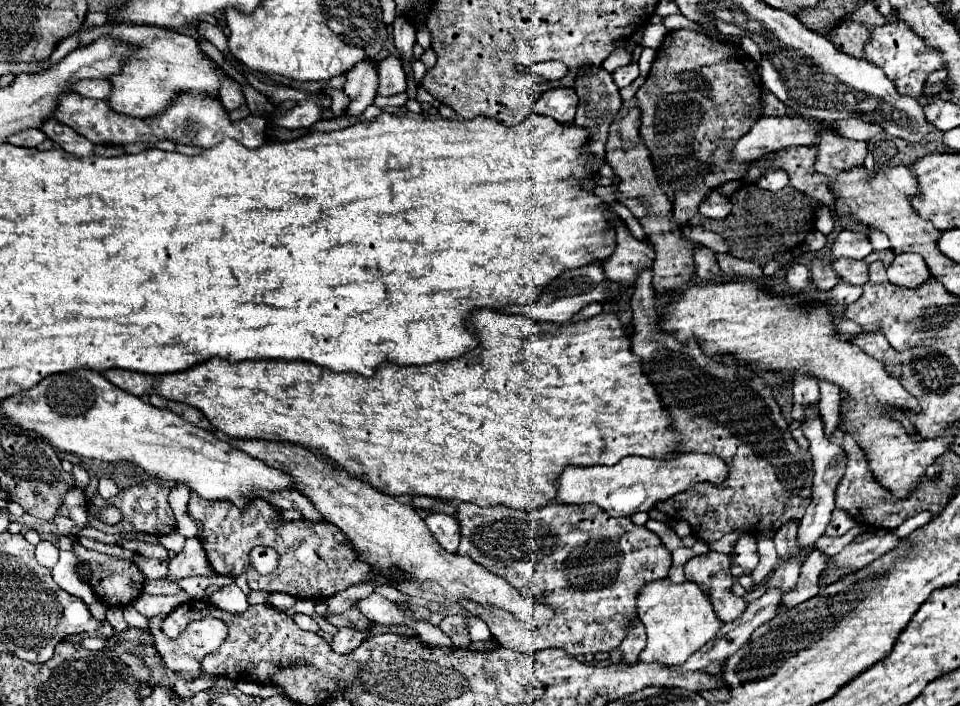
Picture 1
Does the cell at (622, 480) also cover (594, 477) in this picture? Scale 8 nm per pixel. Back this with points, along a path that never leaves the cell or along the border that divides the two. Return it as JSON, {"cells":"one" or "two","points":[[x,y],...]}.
{"cells":"one","points":[[608,473]]}

